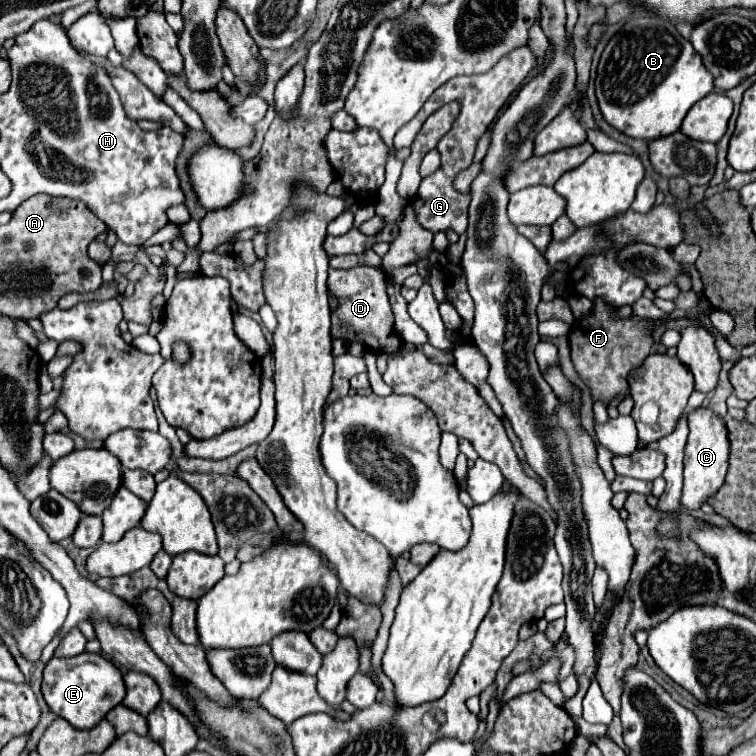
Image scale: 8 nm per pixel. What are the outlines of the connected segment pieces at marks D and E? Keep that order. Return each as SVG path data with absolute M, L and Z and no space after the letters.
M356 266L350 270L330 268L328 292L338 300L338 306L332 310L332 338L360 342L368 352L384 354L388 358L384 382L392 388L394 394L410 394L426 402L436 414L440 430L470 440L480 458L496 464L510 484L514 484L528 500L542 506L554 518L554 522L558 522L558 514L546 500L544 488L534 478L522 472L500 418L490 410L480 392L468 380L464 380L454 366L430 362L424 356L422 348L414 350L404 348L404 342L394 330L394 312L386 292L386 272L374 266Z
M82 652L74 658L52 658L44 668L42 694L56 716L68 720L78 730L90 730L122 702L124 680L120 676L120 670L100 654Z

